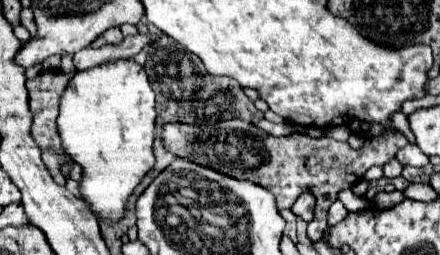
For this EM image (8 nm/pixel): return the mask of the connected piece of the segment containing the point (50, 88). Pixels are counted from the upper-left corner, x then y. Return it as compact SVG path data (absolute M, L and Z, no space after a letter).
M59 68L39 72L33 80L27 80L29 90L29 106L33 112L33 128L31 134L41 150L53 148L61 150L61 140L57 134L57 114L59 100L63 90L67 88L69 76Z

